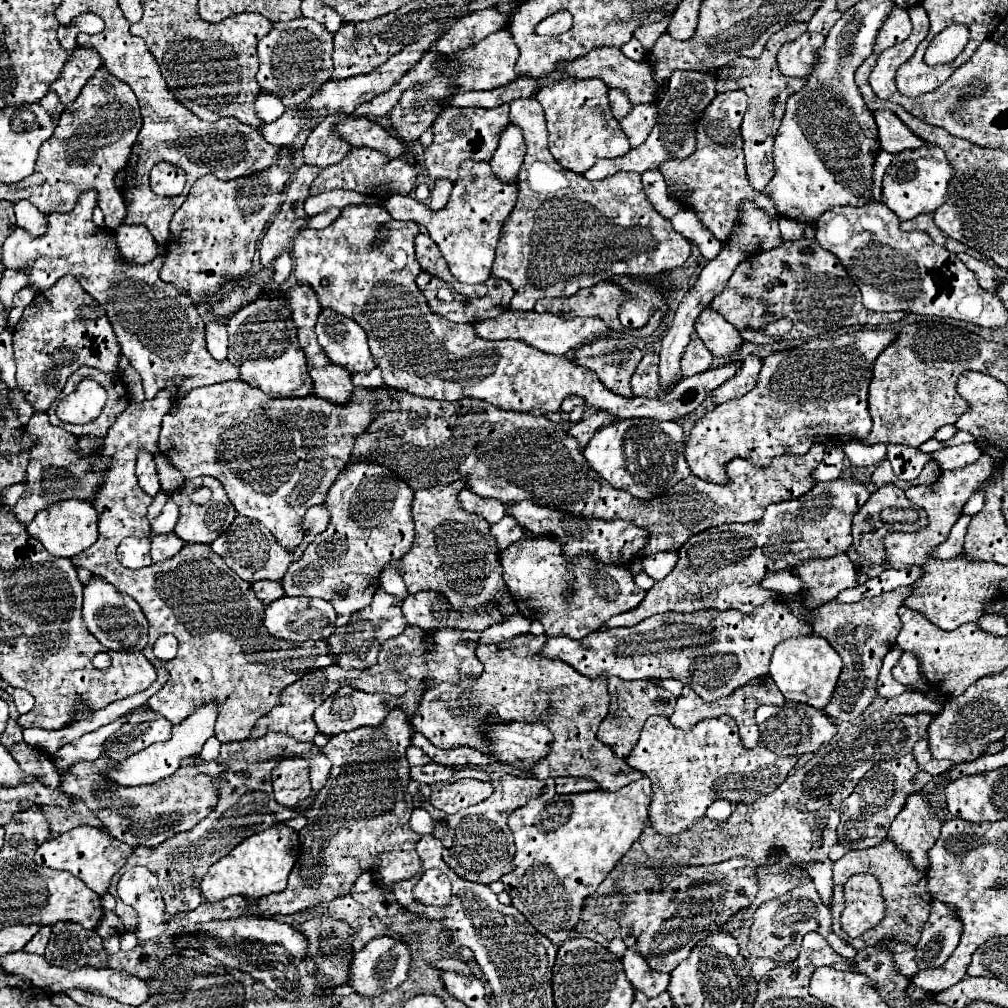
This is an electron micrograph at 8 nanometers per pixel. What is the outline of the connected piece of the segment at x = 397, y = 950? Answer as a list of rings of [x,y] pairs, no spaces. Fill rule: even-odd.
[[[392,936],[372,938],[360,952],[354,954],[354,960],[350,964],[348,986],[352,986],[354,992],[366,998],[380,996],[402,984],[408,978],[408,968],[410,968],[410,950],[402,940]]]

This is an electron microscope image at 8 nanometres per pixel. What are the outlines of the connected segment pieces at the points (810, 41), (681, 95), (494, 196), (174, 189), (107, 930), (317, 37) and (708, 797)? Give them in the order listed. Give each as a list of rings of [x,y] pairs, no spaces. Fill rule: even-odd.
[[[804,32],[794,42],[788,42],[778,52],[778,66],[784,76],[796,76],[804,78],[806,72],[814,66],[814,56],[818,54],[818,48],[824,44],[822,34]]]
[[[690,70],[690,72],[672,72],[670,82],[668,82],[668,92],[664,94],[664,98],[658,102],[658,122],[654,126],[654,130],[650,132],[648,140],[630,150],[626,156],[614,158],[614,160],[598,160],[586,174],[584,178],[588,180],[604,180],[616,172],[638,172],[640,174],[640,166],[660,166],[664,160],[670,158],[678,158],[682,160],[684,156],[690,156],[690,152],[694,152],[694,136],[696,136],[696,124],[702,118],[704,108],[714,100],[716,90],[714,90],[714,74],[704,74],[698,70]]]
[[[468,160],[466,164],[462,164],[462,172],[458,182],[454,184],[452,196],[446,208],[442,208],[440,212],[430,212],[428,206],[422,206],[410,196],[390,196],[384,202],[384,208],[394,220],[412,220],[424,226],[430,238],[442,250],[450,272],[458,282],[482,284],[490,276],[496,244],[500,240],[500,230],[516,204],[516,196],[516,184],[502,184],[488,164]]]
[[[156,164],[150,172],[152,190],[160,196],[180,196],[184,190],[186,176],[180,168],[174,168],[172,164]]]
[[[106,912],[106,914],[102,916],[102,922],[99,922],[96,932],[102,936],[102,938],[110,938],[110,936],[114,936],[114,934],[120,934],[122,928],[118,928],[118,916],[112,914],[112,912]]]
[[[298,18],[274,24],[272,32],[258,44],[258,84],[262,84],[262,90],[280,96],[286,108],[306,102],[332,76],[332,38],[334,34],[326,32],[326,26],[316,20]]]
[[[652,716],[650,720],[646,720],[638,744],[624,760],[628,766],[644,772],[652,780],[652,790],[654,790],[652,804],[650,804],[652,828],[658,830],[658,834],[662,834],[662,836],[678,836],[694,820],[700,820],[704,816],[706,808],[718,798],[724,798],[730,802],[750,802],[756,796],[764,796],[764,794],[776,790],[786,780],[786,776],[790,774],[790,770],[794,768],[798,758],[796,756],[778,756],[778,754],[770,752],[766,746],[756,746],[750,750],[744,748],[740,742],[740,736],[738,736],[738,726],[736,726],[734,718],[730,718],[730,716],[702,720],[702,724],[698,724],[690,732],[682,732],[682,730],[674,728],[668,718]]]

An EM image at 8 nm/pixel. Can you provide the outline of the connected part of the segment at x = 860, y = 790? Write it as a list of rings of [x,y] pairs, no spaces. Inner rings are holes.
[[[920,740],[914,746],[914,752],[906,754],[898,760],[890,762],[880,762],[874,768],[870,768],[864,778],[858,782],[854,792],[844,800],[840,806],[840,824],[838,824],[838,844],[848,852],[848,850],[864,850],[864,848],[874,848],[882,840],[886,840],[888,828],[892,820],[898,816],[902,810],[906,798],[918,790],[922,790],[932,776],[940,776],[946,770],[950,770],[954,764],[950,760],[936,760],[930,754],[930,746],[926,740]],[[916,760],[918,764],[916,764]],[[932,774],[932,776],[930,776]]]

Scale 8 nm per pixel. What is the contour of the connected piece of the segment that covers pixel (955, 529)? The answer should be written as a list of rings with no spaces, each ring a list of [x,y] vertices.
[[[960,516],[960,520],[952,526],[952,532],[948,536],[946,542],[942,542],[938,548],[934,548],[934,552],[930,552],[932,558],[936,560],[952,560],[958,554],[962,554],[962,544],[964,544],[964,534],[968,528],[972,516]]]

